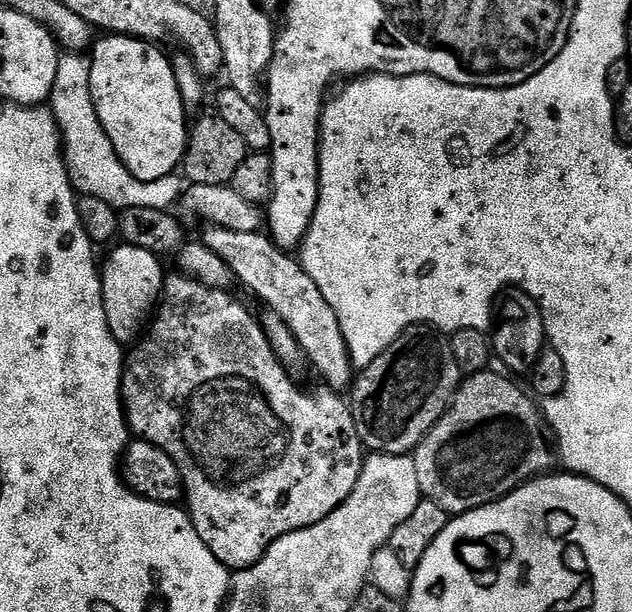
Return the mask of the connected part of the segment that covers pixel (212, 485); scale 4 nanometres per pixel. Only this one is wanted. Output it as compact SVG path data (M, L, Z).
M175 274L176 276L169 275L164 281L164 291L160 293L160 303L154 312L154 319L147 325L146 331L141 335L138 343L127 353L124 362L124 376L120 379L120 399L124 402L124 419L127 420L128 426L133 437L150 442L154 446L158 446L166 454L170 454L170 458L178 466L180 471L180 478L184 483L184 494L182 497L183 503L186 505L188 517L192 519L194 530L198 530L198 538L202 538L202 542L206 542L206 546L210 550L210 554L214 554L214 558L218 558L218 562L222 562L224 567L229 570L239 570L241 568L249 568L251 564L257 564L259 560L266 554L266 550L278 538L282 538L291 532L302 530L306 526L314 526L318 522L322 522L322 518L326 518L334 510L338 510L338 506L342 506L342 502L346 502L346 498L350 498L350 494L354 490L354 486L358 484L358 478L362 472L362 466L366 459L366 449L360 443L358 438L358 430L354 426L354 418L352 417L352 409L349 401L344 400L336 392L331 392L331 387L320 386L317 392L303 392L294 381L288 377L286 369L280 365L280 360L276 357L276 352L272 349L272 344L268 341L268 336L264 333L262 325L256 321L256 316L239 300L236 296L231 296L231 291L222 288L211 288L205 284L200 284L196 280L191 280L190 277L183 274Z

